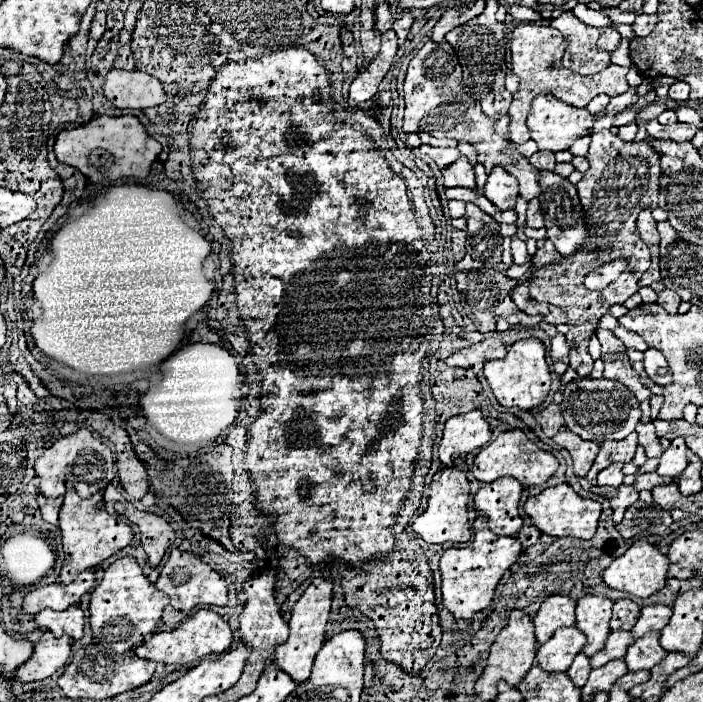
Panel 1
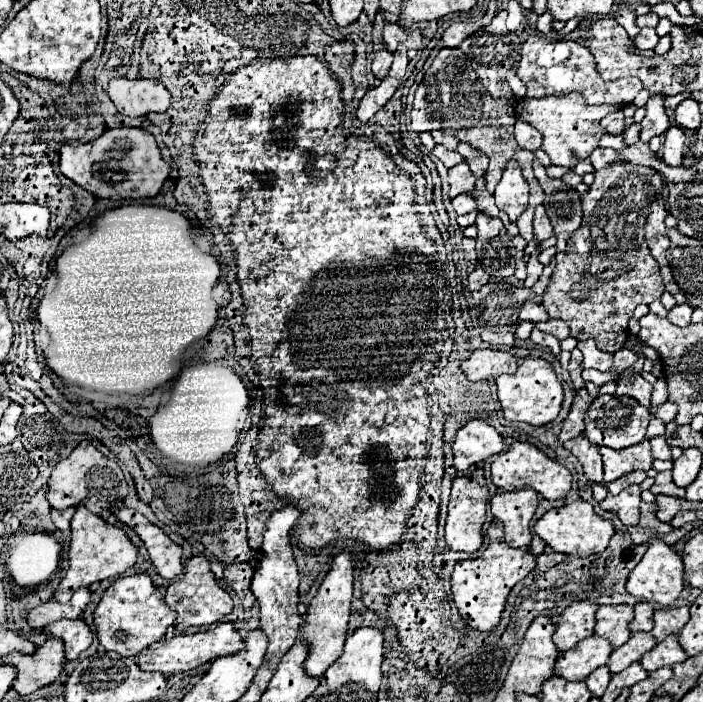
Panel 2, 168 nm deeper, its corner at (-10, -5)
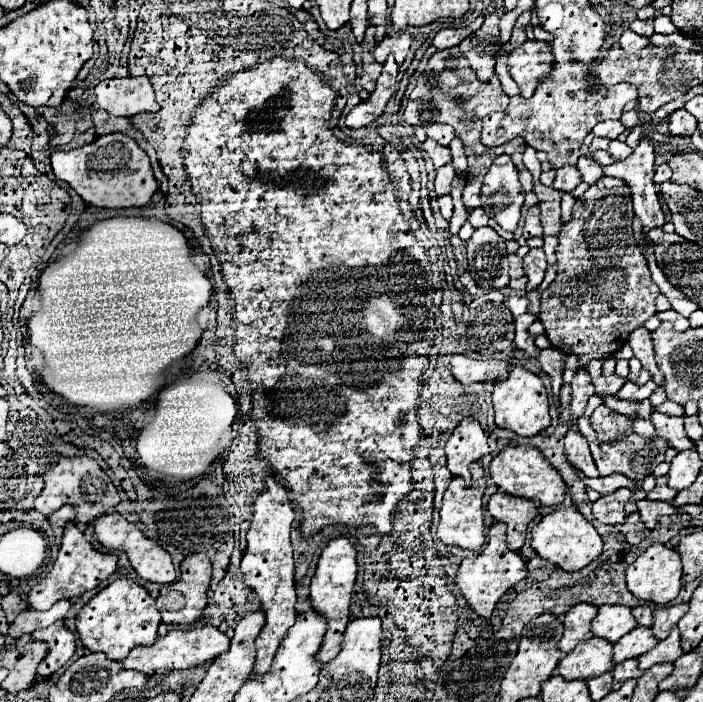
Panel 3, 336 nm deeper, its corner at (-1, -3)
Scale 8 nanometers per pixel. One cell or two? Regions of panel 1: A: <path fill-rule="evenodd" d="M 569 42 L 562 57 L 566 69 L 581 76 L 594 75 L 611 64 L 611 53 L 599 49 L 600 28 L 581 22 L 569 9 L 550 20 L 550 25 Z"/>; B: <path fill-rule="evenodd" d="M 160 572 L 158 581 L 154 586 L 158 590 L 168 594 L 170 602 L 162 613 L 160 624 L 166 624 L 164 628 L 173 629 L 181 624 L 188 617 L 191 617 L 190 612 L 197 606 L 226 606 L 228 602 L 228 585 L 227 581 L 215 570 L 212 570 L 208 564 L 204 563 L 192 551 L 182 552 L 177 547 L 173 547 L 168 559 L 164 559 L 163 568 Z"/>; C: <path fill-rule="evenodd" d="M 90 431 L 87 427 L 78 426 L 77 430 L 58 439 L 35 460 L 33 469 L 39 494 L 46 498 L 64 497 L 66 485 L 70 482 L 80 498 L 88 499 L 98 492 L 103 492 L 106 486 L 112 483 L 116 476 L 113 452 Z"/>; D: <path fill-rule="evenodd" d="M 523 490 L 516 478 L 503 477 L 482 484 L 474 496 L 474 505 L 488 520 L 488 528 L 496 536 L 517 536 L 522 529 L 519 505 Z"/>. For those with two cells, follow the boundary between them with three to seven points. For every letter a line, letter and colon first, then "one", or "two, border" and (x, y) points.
A: one
B: one
C: one
D: one

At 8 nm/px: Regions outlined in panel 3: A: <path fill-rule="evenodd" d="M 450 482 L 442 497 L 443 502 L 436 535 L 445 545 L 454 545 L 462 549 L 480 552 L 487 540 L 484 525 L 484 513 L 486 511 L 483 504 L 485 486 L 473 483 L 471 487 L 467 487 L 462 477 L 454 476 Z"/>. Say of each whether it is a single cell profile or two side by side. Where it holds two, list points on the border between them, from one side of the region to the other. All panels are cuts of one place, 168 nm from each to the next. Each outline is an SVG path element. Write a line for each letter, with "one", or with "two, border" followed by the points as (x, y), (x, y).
A: one

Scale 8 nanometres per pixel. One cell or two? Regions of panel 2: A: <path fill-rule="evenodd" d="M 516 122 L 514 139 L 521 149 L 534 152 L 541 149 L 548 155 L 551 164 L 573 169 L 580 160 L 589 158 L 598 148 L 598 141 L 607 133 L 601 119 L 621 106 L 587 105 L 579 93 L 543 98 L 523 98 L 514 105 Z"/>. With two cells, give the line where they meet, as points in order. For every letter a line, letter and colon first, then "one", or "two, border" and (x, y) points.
A: two, border (516, 117), (525, 120), (539, 132), (541, 135), (541, 147)

